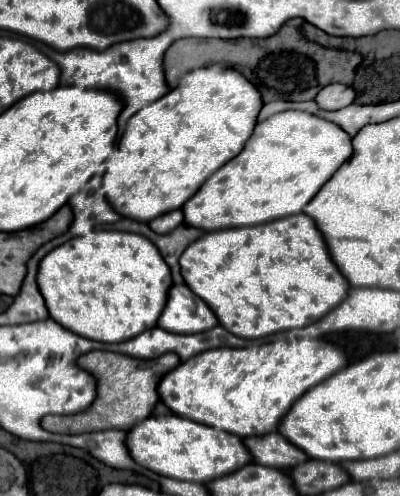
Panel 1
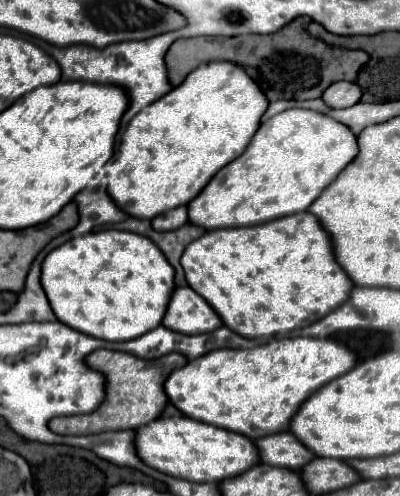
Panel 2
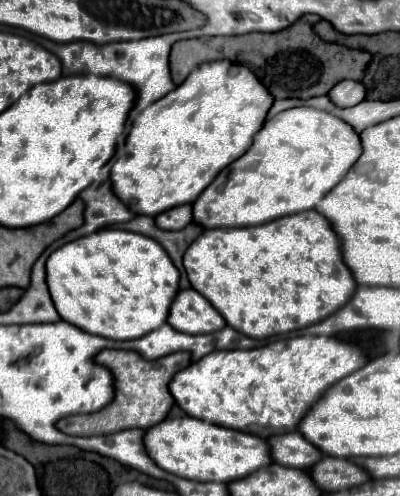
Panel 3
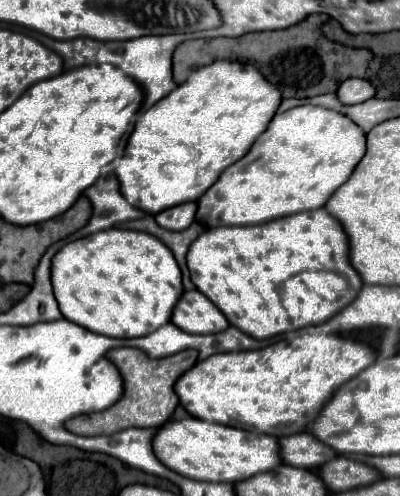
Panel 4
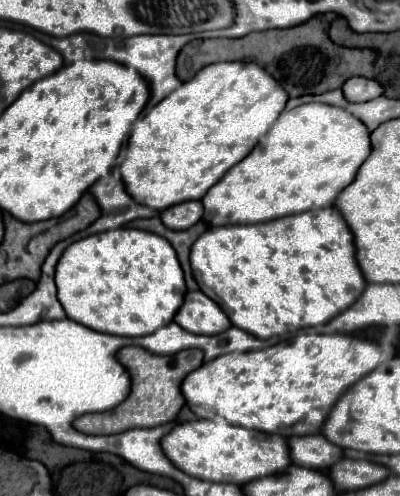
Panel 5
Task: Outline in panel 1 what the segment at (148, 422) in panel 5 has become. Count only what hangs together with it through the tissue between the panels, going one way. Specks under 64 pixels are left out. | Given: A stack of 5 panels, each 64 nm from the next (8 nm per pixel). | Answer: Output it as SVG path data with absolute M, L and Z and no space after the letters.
M94 350L78 358L80 368L88 370L98 380L98 398L94 404L80 414L72 416L46 416L42 426L48 432L56 434L84 434L84 432L96 432L96 430L130 430L138 422L152 416L154 406L160 402L158 396L158 384L160 380L180 364L178 354L164 354L154 360L140 360L126 354L106 352L106 350Z

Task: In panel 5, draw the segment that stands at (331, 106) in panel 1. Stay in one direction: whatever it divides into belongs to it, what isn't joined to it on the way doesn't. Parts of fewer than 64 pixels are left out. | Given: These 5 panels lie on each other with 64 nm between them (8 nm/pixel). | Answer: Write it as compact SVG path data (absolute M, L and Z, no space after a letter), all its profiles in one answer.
M350 78L342 86L344 96L352 102L368 102L384 94L384 86L372 78Z

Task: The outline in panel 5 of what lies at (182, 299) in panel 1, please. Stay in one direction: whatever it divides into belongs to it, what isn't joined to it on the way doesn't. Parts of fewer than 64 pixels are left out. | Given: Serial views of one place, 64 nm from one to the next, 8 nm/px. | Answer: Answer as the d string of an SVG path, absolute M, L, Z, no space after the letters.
M200 290L186 294L174 322L192 334L220 334L232 326L222 308Z

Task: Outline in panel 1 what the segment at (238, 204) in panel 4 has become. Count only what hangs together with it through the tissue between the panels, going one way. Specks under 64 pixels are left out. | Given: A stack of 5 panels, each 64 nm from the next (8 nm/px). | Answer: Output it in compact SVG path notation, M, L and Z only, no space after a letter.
M278 112L258 122L244 150L216 170L182 206L184 222L202 230L222 230L298 214L350 156L352 136L338 124L310 112Z

